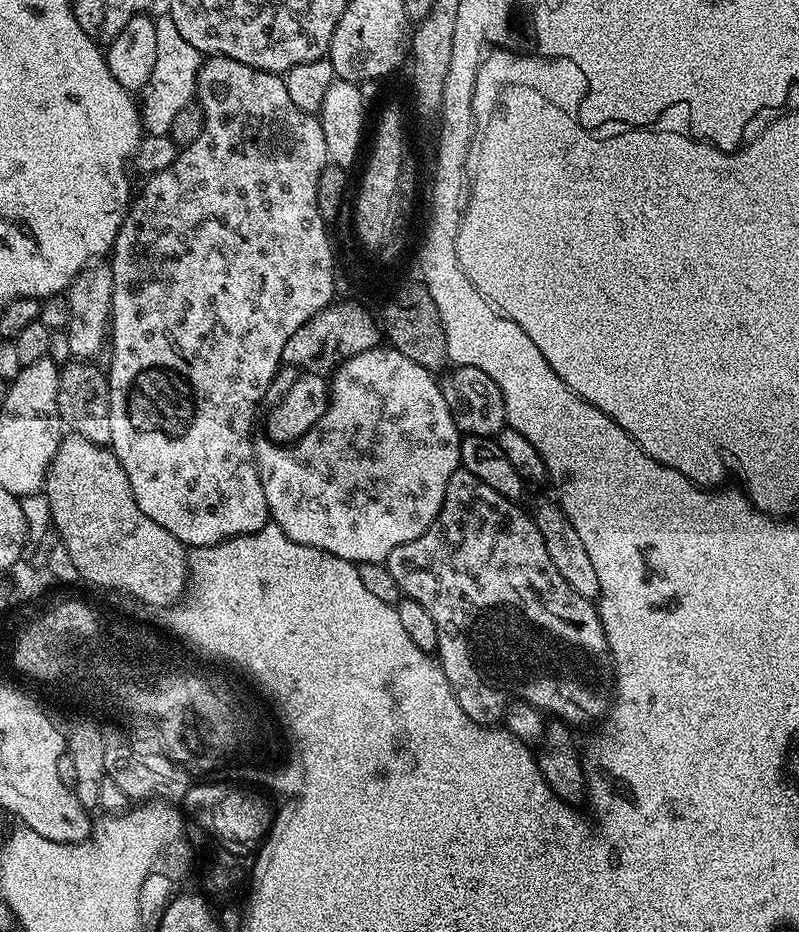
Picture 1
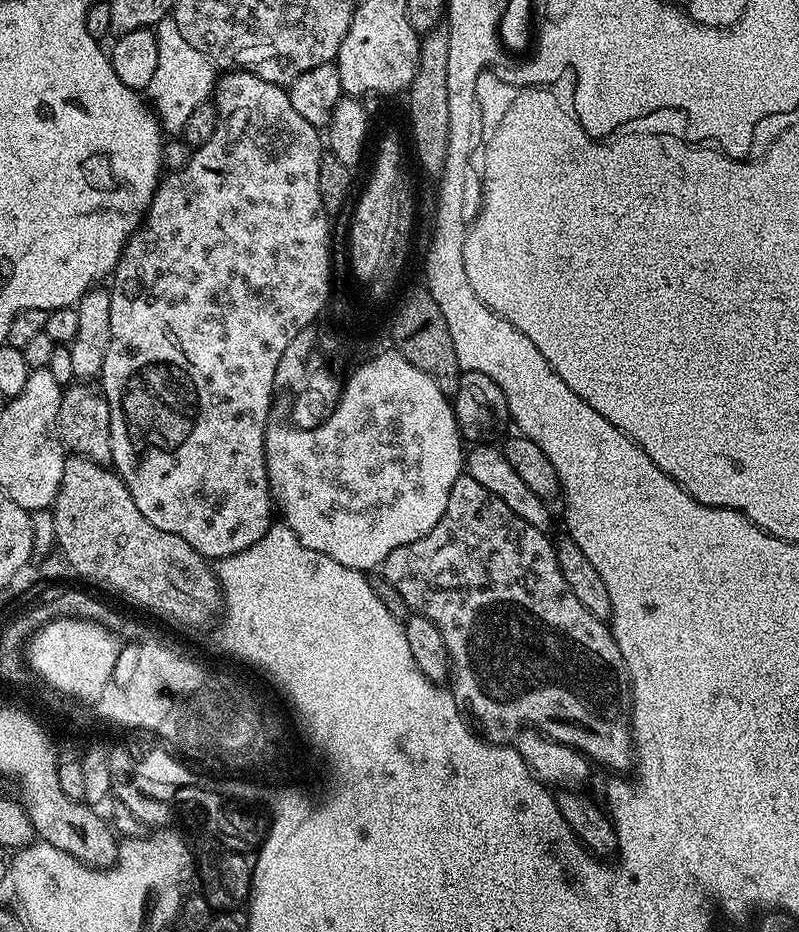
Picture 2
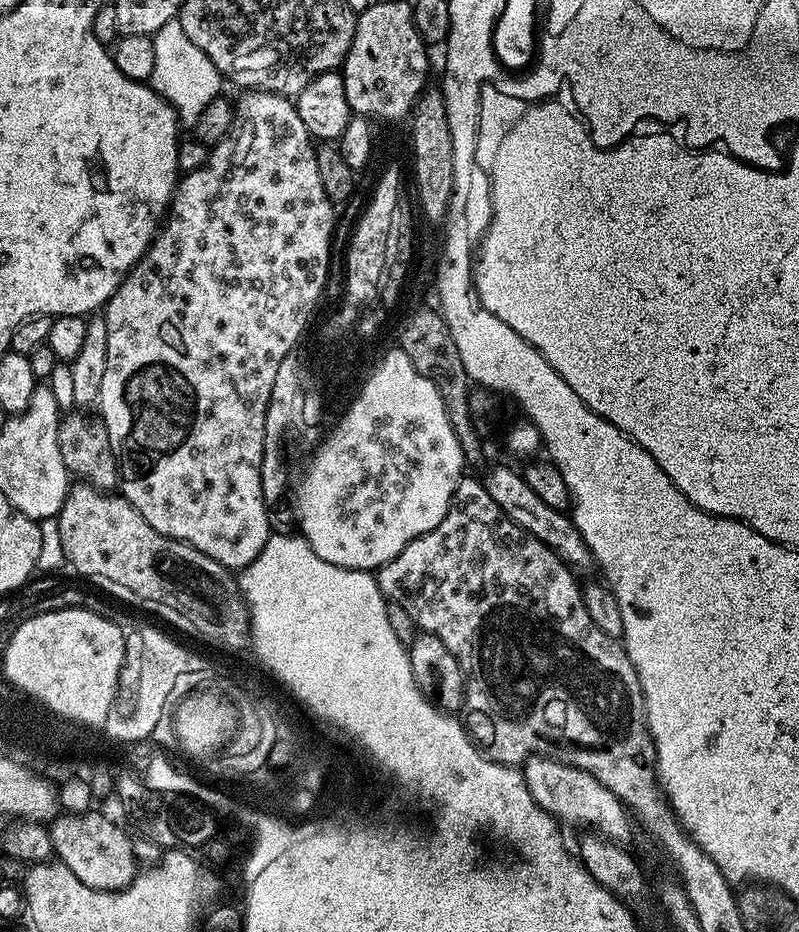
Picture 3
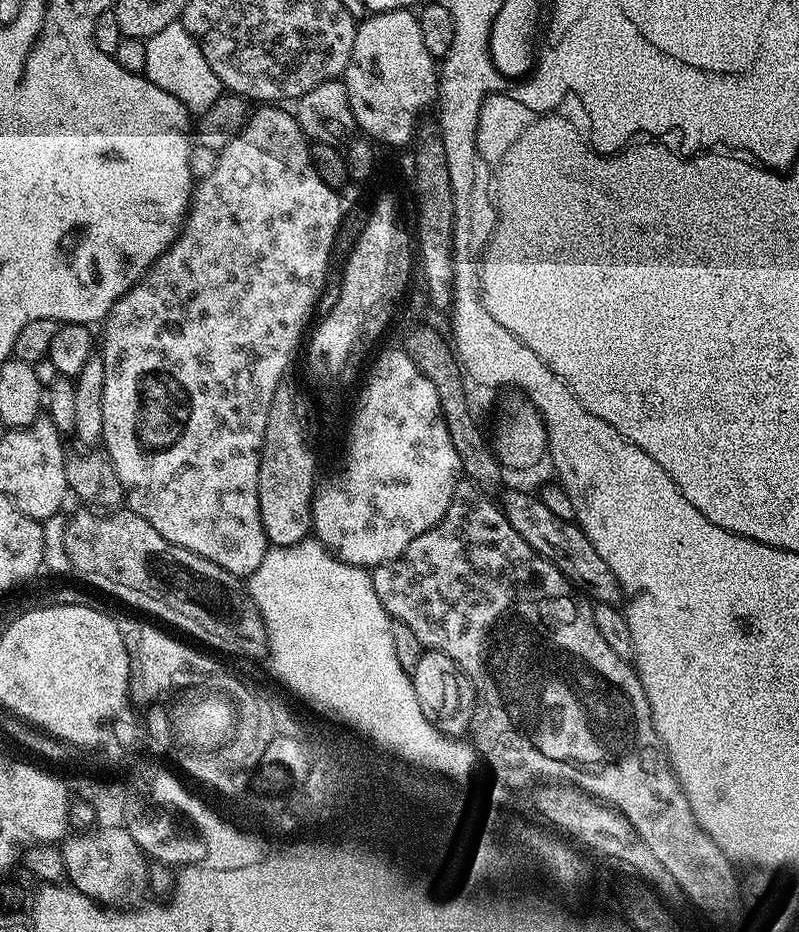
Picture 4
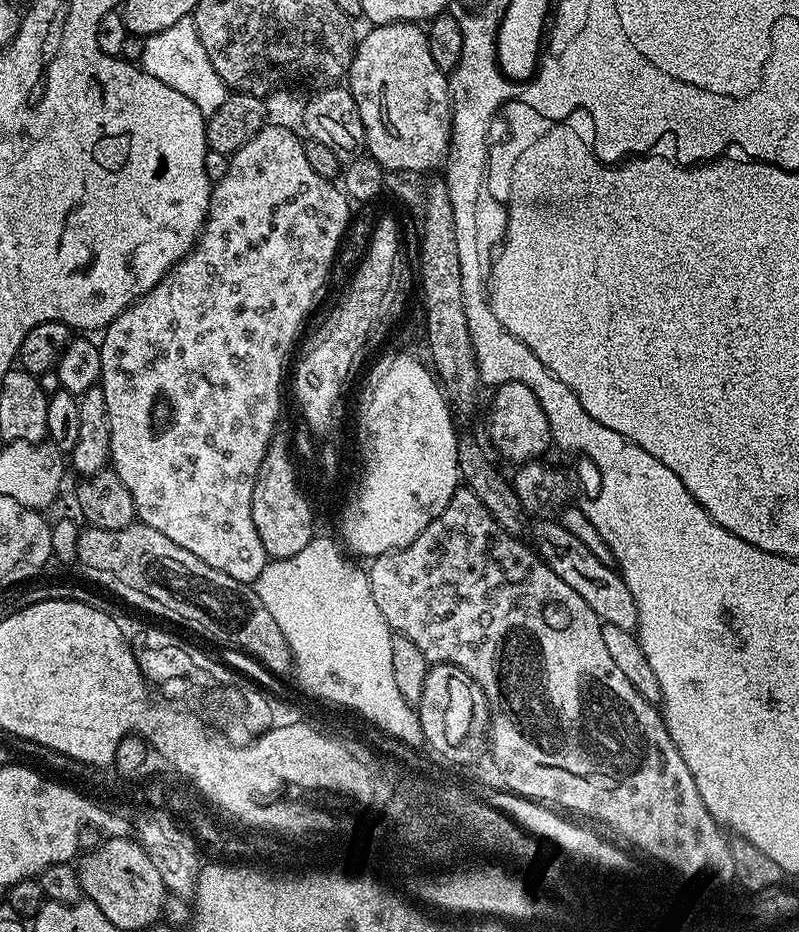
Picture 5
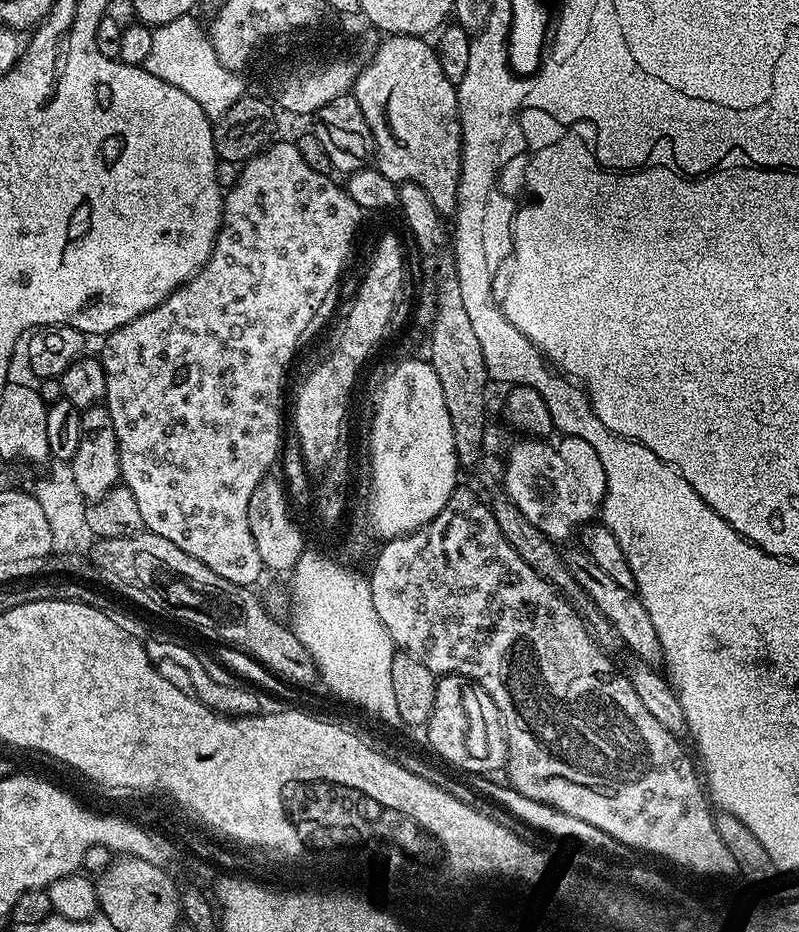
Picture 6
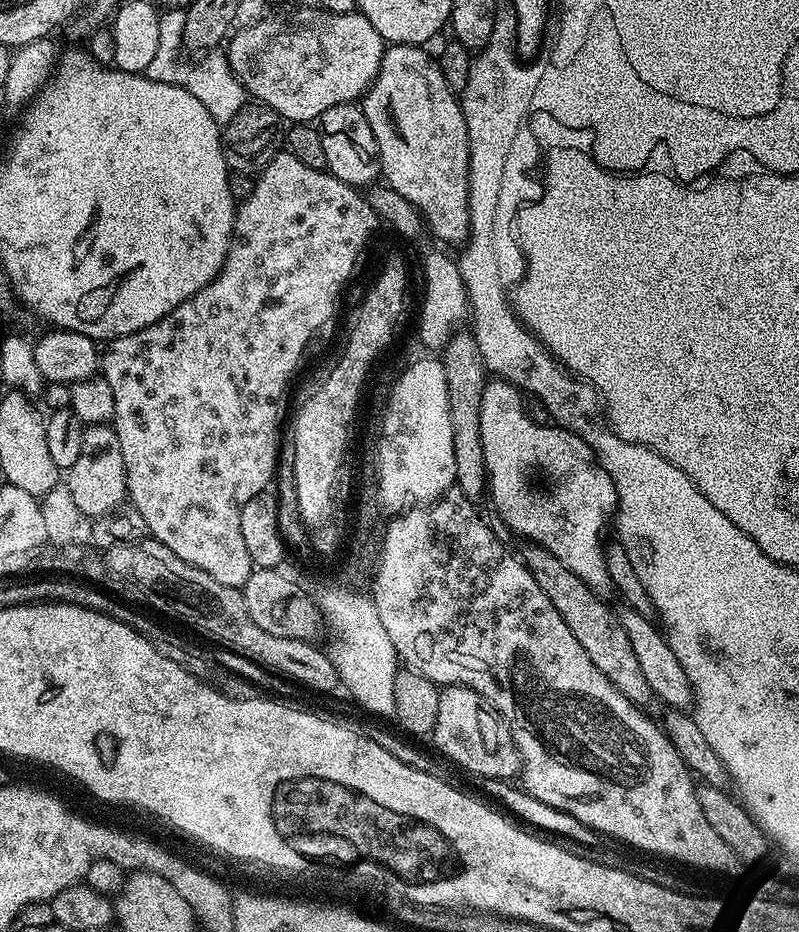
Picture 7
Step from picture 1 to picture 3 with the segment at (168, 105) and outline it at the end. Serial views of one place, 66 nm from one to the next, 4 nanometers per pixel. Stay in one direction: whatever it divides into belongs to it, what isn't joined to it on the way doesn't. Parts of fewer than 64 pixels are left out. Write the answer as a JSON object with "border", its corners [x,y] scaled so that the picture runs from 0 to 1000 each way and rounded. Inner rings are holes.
{"border":[[[224,19],[208,24],[203,32],[198,32],[190,40],[193,45],[193,75],[188,93],[193,95],[210,113],[220,119],[222,130],[230,133],[235,139],[244,138],[248,122],[263,114],[263,109],[270,103],[277,102],[278,83],[275,76],[233,41],[233,32],[228,32],[228,24]]]}

